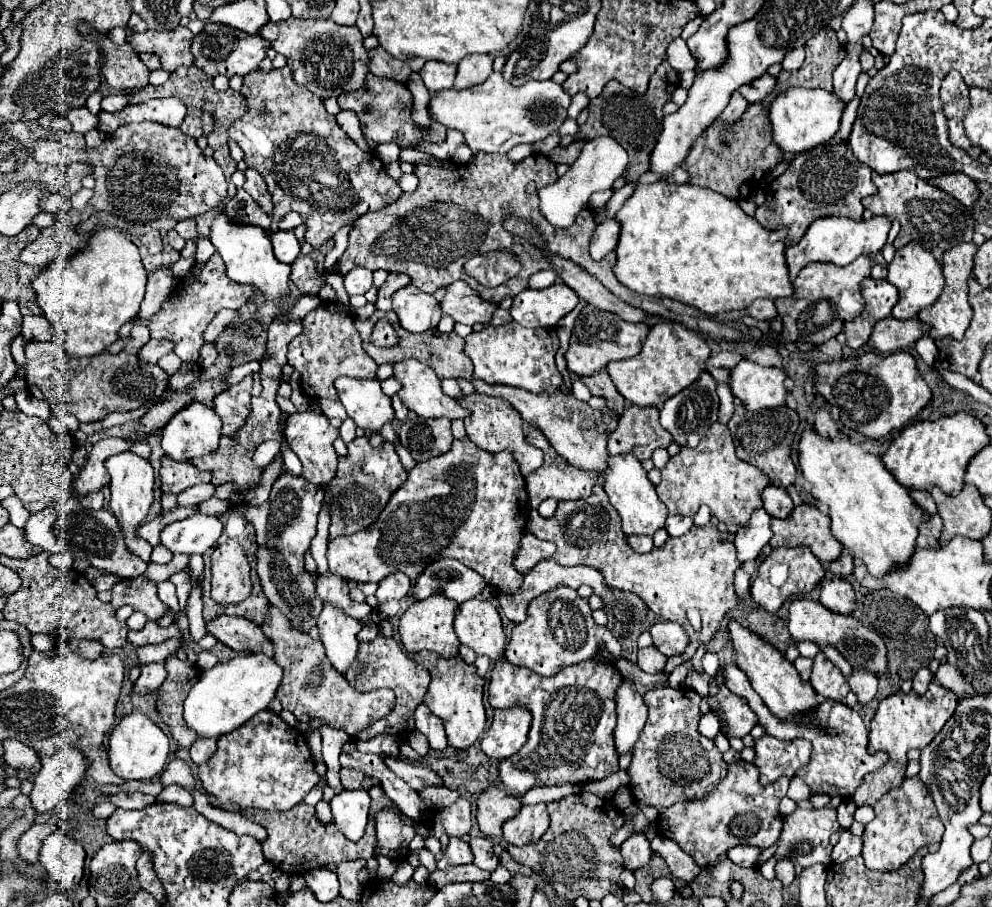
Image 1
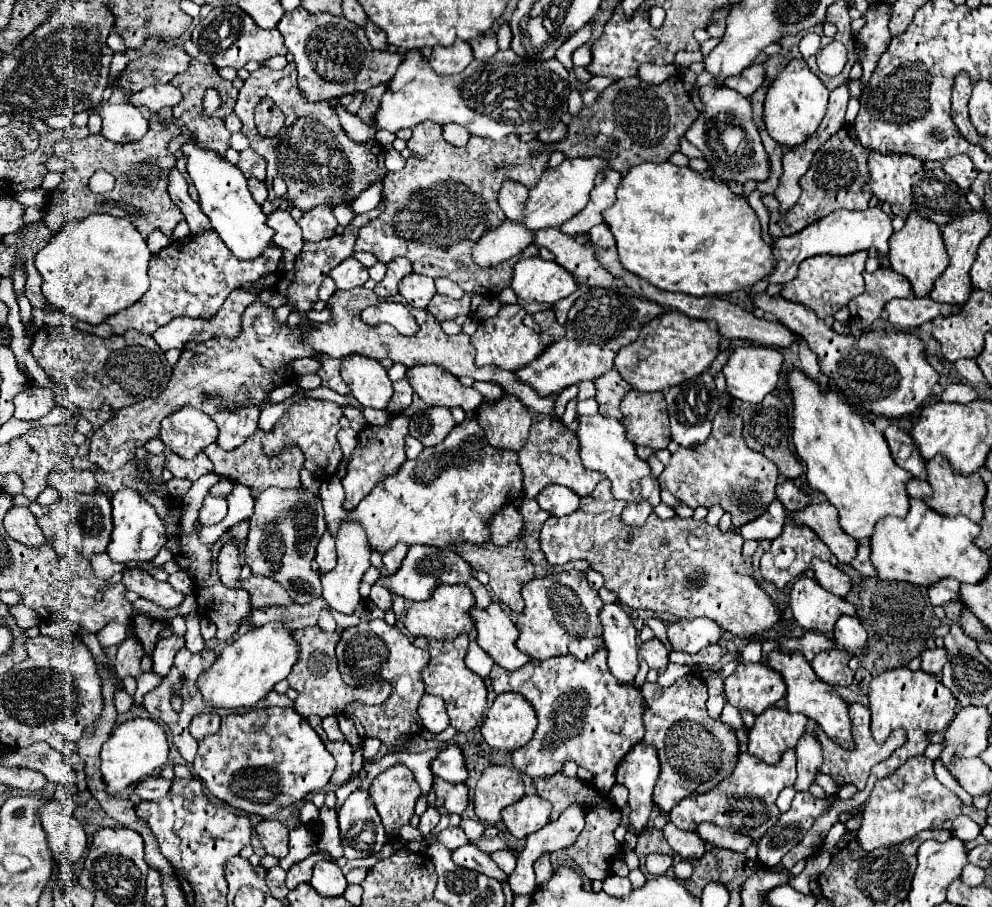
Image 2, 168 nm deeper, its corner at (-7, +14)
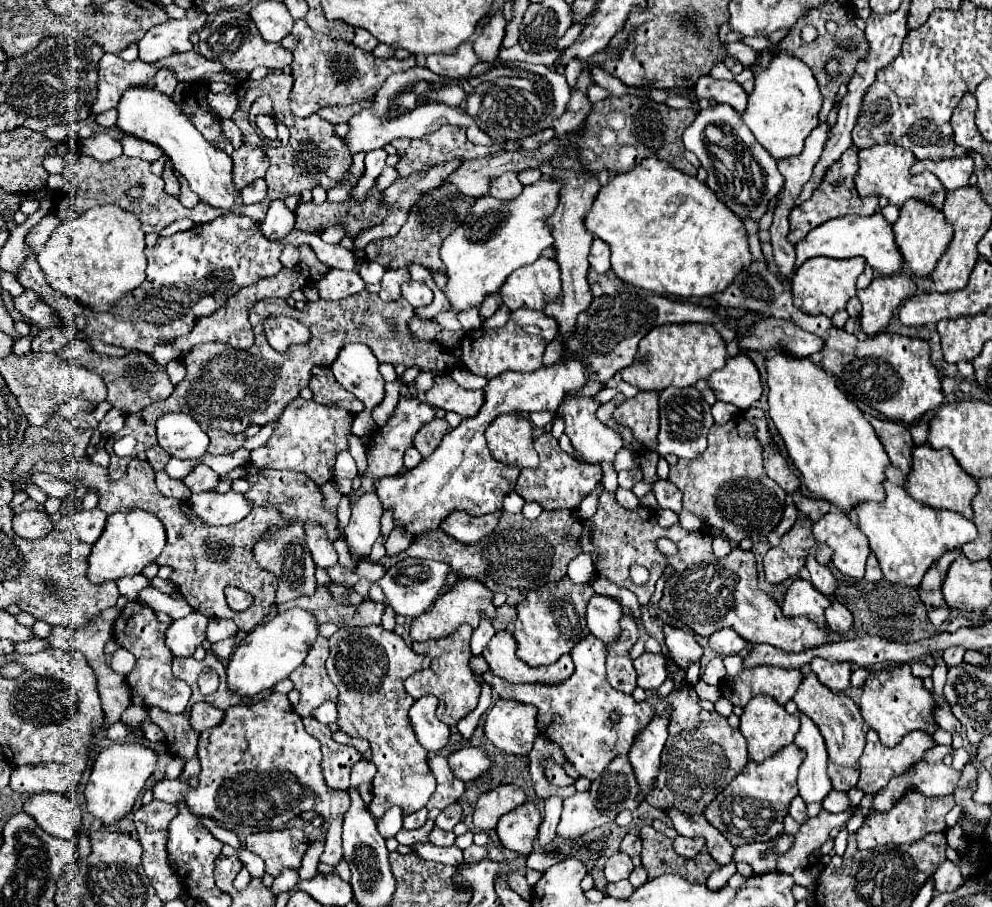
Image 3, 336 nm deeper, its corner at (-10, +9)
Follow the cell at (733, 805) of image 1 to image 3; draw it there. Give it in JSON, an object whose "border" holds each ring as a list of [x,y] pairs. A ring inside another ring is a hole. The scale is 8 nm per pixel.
{"border":[[[787,744],[783,750],[775,752],[763,762],[749,760],[743,772],[713,798],[703,816],[711,826],[725,834],[725,838],[735,848],[751,842],[769,842],[779,838],[779,834],[783,834],[783,818],[787,816],[791,800],[797,796],[795,780],[803,758],[805,754],[799,750],[799,746]]]}

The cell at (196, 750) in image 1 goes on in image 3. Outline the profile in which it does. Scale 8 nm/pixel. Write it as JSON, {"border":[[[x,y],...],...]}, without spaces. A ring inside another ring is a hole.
{"border":[[[203,702],[203,704],[195,704],[191,708],[191,720],[189,722],[191,722],[191,728],[195,732],[203,732],[207,728],[213,728],[221,720],[223,720],[223,712],[219,708],[215,708],[215,706],[211,706],[211,704]]]}

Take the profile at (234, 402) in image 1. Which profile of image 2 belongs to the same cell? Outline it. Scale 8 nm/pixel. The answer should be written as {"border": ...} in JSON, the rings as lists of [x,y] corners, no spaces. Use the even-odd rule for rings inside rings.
{"border":[[[248,405],[238,411],[220,411],[212,415],[216,421],[220,435],[218,435],[218,445],[222,449],[236,449],[240,447],[258,427],[258,417],[260,417],[260,407],[258,405]]]}

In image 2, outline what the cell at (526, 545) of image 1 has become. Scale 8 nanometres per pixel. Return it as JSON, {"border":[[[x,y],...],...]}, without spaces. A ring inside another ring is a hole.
{"border":[[[510,503],[508,507],[504,507],[492,521],[490,521],[490,529],[492,529],[492,543],[498,547],[510,545],[512,541],[516,541],[518,537],[522,537],[522,529],[524,529],[524,517],[520,515],[518,507],[514,503]]]}

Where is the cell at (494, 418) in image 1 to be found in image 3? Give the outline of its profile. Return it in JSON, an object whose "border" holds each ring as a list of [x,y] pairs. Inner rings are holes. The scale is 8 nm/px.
{"border":[[[519,412],[495,418],[485,432],[487,446],[497,462],[517,468],[539,466],[539,456],[533,448],[531,422]]]}

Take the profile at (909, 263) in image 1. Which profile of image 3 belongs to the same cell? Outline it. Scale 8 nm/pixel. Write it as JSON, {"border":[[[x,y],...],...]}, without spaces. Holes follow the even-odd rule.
{"border":[[[907,200],[905,206],[901,206],[899,210],[899,218],[893,224],[895,230],[895,240],[899,242],[899,248],[903,252],[903,258],[907,262],[907,266],[917,274],[917,276],[929,276],[939,258],[945,254],[951,238],[953,238],[953,230],[951,224],[947,222],[945,214],[941,210],[935,210],[933,206],[927,206],[925,202],[919,200]]]}

